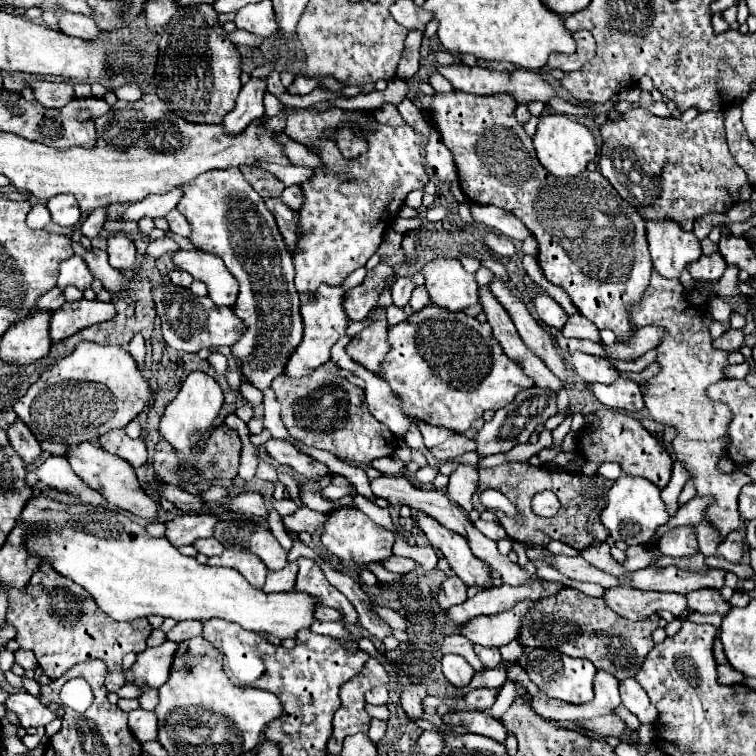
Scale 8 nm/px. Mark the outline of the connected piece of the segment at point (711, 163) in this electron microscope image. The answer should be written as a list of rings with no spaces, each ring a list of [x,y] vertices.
[[[642,90],[636,108],[624,112],[618,120],[606,120],[600,126],[602,150],[600,150],[600,172],[614,186],[614,190],[638,210],[644,220],[662,222],[672,220],[684,230],[692,230],[696,218],[714,212],[724,212],[730,206],[740,204],[740,190],[748,184],[746,172],[734,164],[728,152],[724,112],[700,112],[692,122],[682,122],[680,118],[660,118],[654,116],[646,106],[654,104],[652,94]]]

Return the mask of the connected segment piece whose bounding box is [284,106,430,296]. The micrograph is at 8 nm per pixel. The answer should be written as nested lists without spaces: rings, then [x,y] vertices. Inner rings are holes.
[[[330,106],[328,110],[314,110],[314,108],[298,108],[286,118],[284,132],[296,140],[314,150],[322,166],[314,168],[314,176],[300,184],[304,192],[304,204],[298,210],[300,222],[298,222],[298,244],[292,252],[294,266],[296,266],[296,290],[304,292],[308,296],[314,296],[320,284],[342,284],[348,274],[352,274],[356,268],[366,266],[368,258],[378,250],[378,246],[384,240],[386,230],[394,224],[396,216],[400,214],[400,208],[404,206],[404,200],[408,192],[416,188],[424,188],[430,182],[430,176],[424,170],[422,162],[422,146],[418,134],[408,126],[384,126],[374,120],[372,114],[364,110],[342,110],[336,106]],[[360,118],[368,118],[368,128],[360,124]],[[338,124],[354,124],[354,132],[360,132],[368,140],[368,150],[360,154],[354,160],[344,160],[336,142],[326,134],[326,130],[336,130]]]

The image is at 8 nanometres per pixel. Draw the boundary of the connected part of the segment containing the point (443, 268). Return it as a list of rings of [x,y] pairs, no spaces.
[[[436,258],[424,268],[426,290],[432,304],[448,308],[452,312],[462,312],[468,306],[478,304],[480,284],[474,274],[468,274],[460,260],[454,258]]]

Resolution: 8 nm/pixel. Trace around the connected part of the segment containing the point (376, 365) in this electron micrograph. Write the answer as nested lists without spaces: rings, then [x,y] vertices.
[[[376,308],[372,312],[372,324],[362,330],[358,336],[354,336],[348,344],[348,356],[362,364],[366,370],[380,374],[382,370],[382,362],[386,358],[386,354],[390,352],[390,342],[388,342],[388,322],[386,316],[380,308]]]

